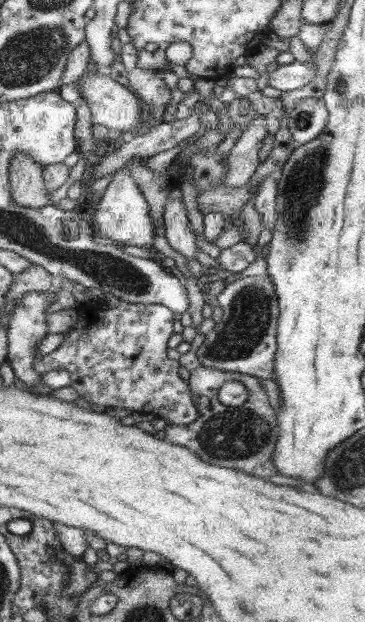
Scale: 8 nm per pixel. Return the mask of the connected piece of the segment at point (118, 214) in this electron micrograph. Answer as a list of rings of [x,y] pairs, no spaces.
[[[126,166],[118,168],[118,171],[113,175],[110,185],[100,193],[100,201],[98,201],[96,209],[94,208],[94,214],[92,214],[94,216],[92,218],[94,235],[96,237],[110,237],[136,247],[146,247],[155,252],[152,247],[154,228],[144,194],[139,190]]]

